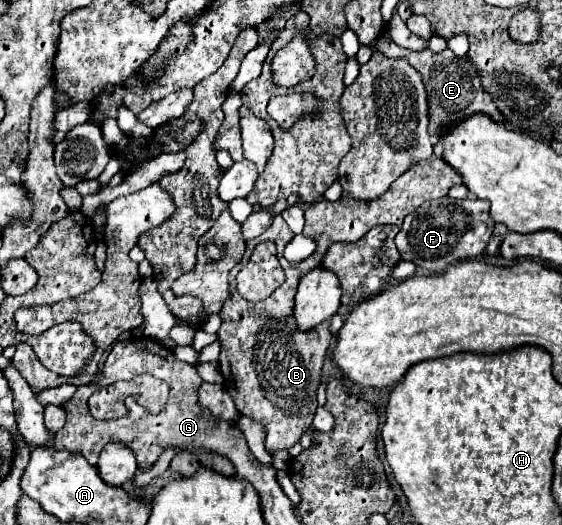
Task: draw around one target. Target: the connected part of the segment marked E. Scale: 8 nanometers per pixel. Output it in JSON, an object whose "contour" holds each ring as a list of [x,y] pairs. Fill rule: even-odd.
{"contour":[[[403,49],[401,57],[407,59],[423,75],[423,83],[425,83],[427,99],[429,99],[429,135],[439,137],[439,135],[443,135],[443,131],[449,131],[449,127],[453,127],[453,123],[459,123],[475,113],[489,115],[497,123],[503,121],[491,95],[487,91],[483,91],[475,65],[467,57],[455,57],[455,53],[451,49],[445,49],[439,53],[433,53],[429,49],[413,53],[413,51]]]}

